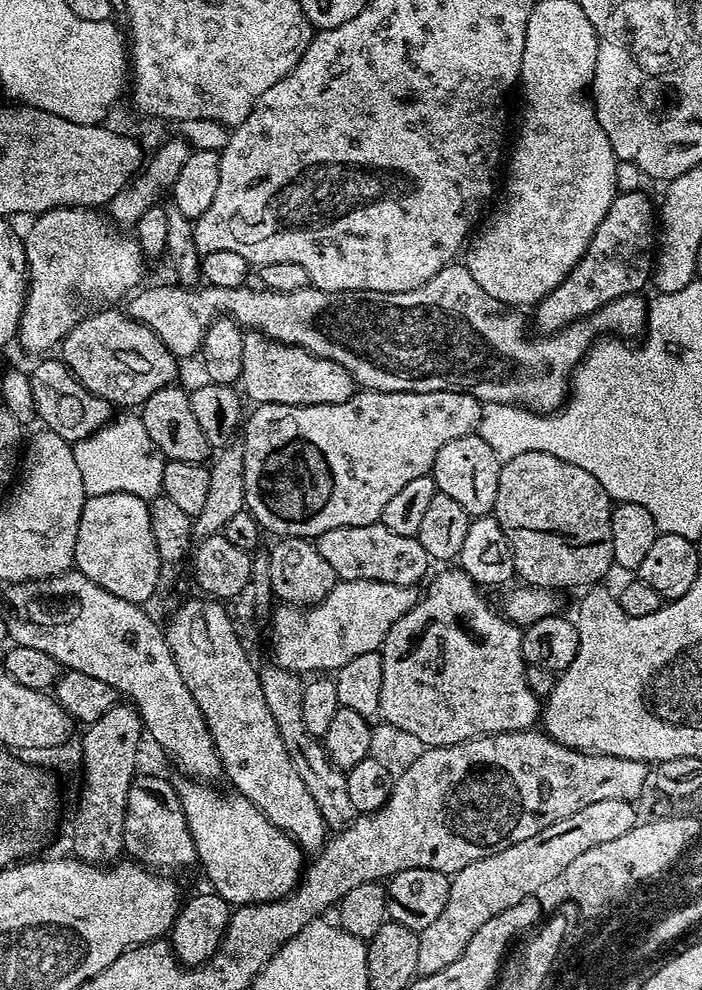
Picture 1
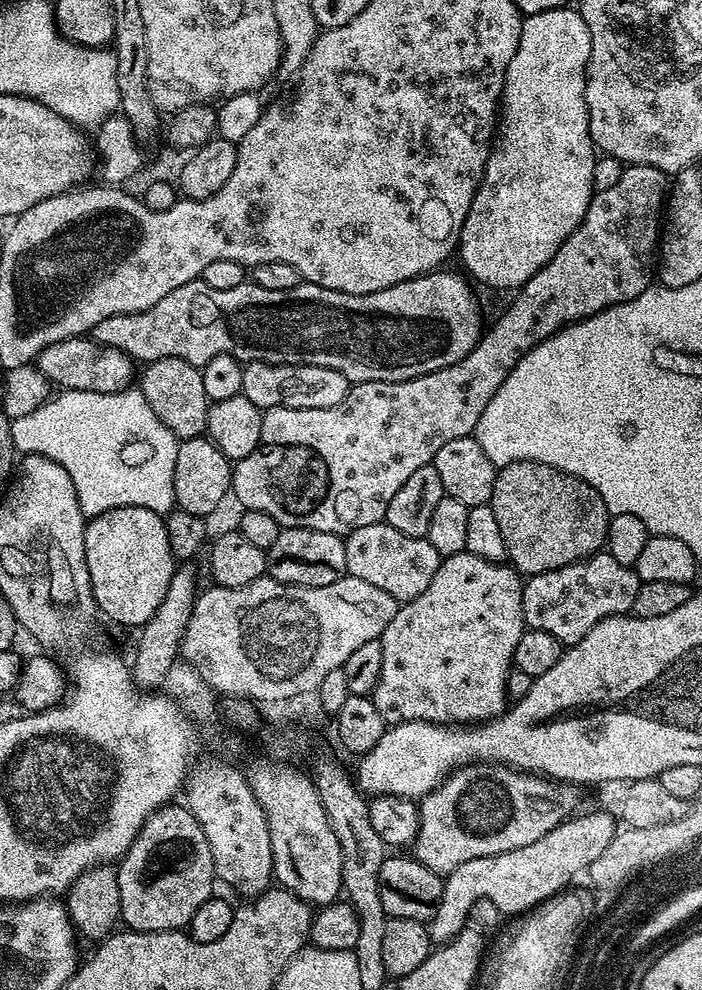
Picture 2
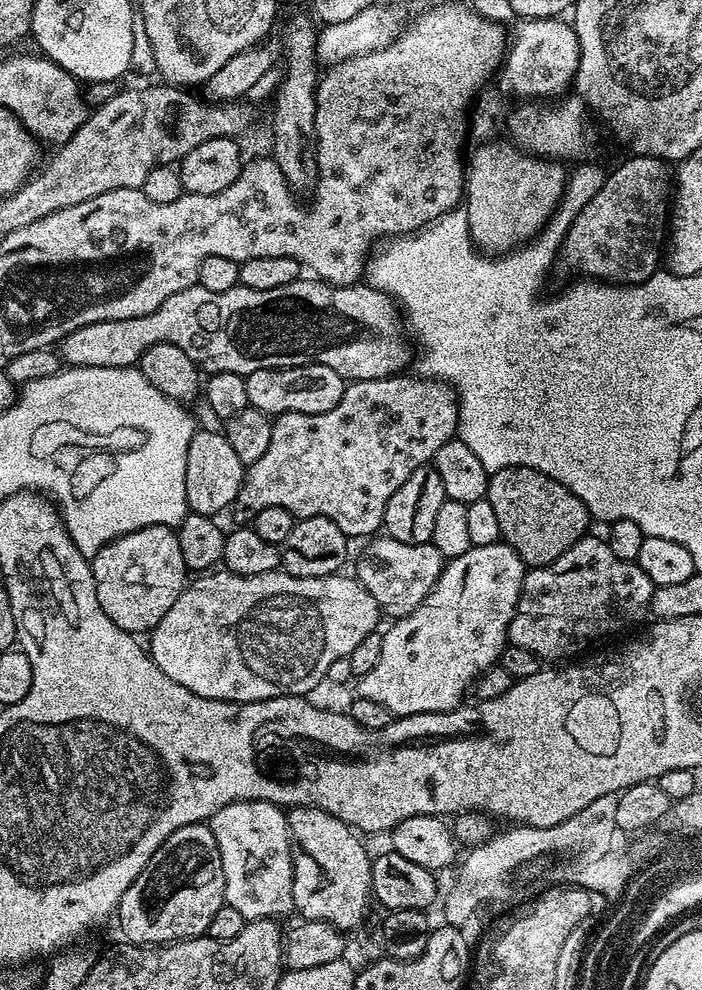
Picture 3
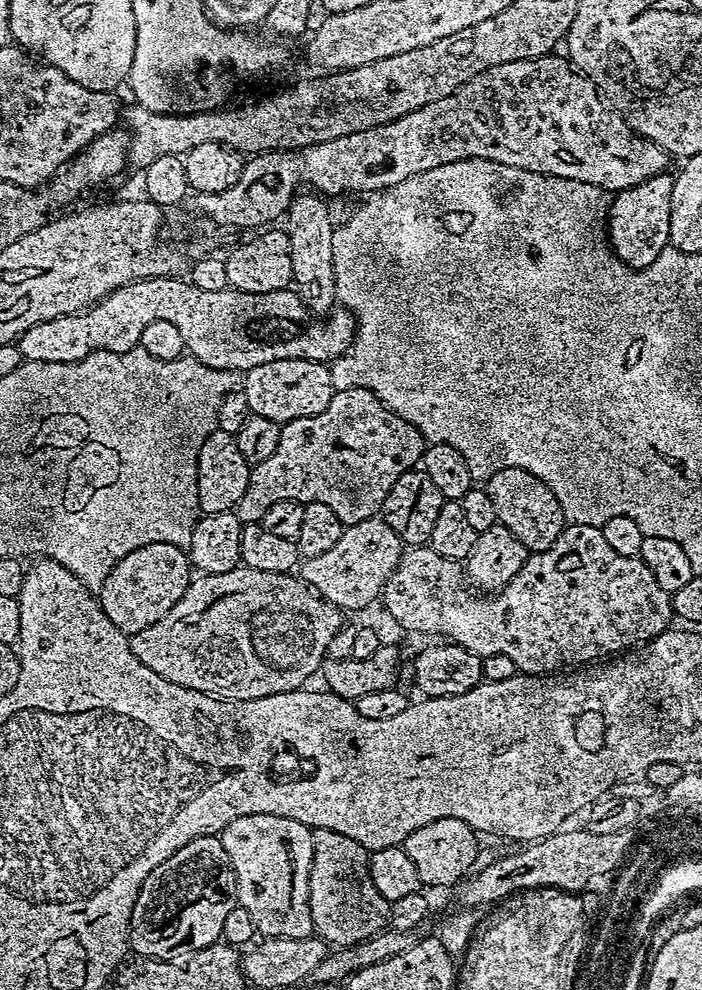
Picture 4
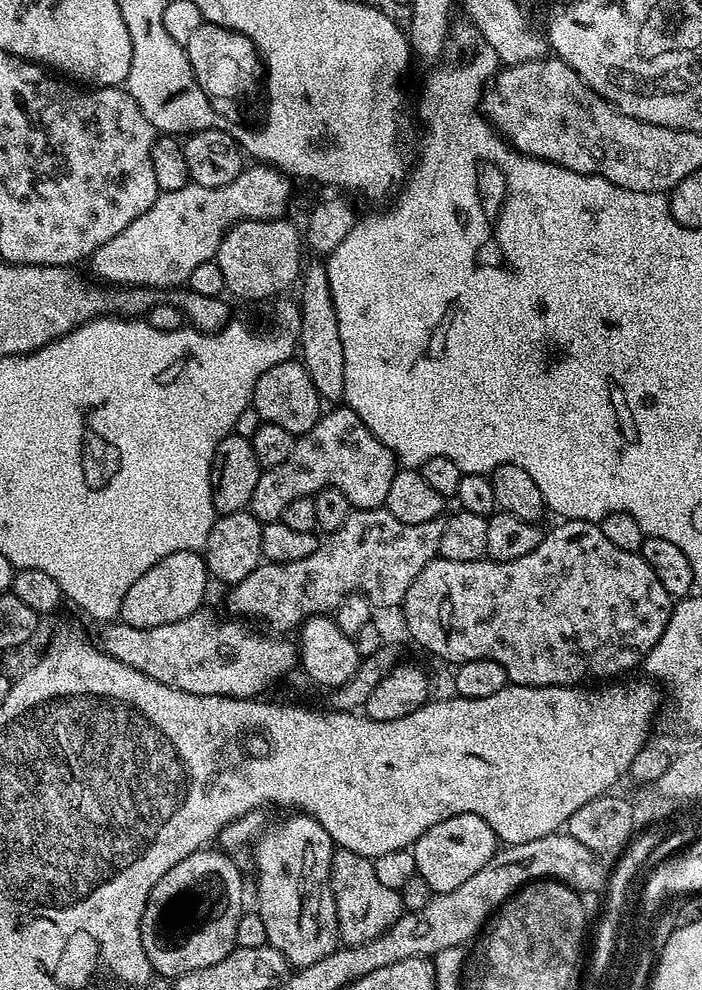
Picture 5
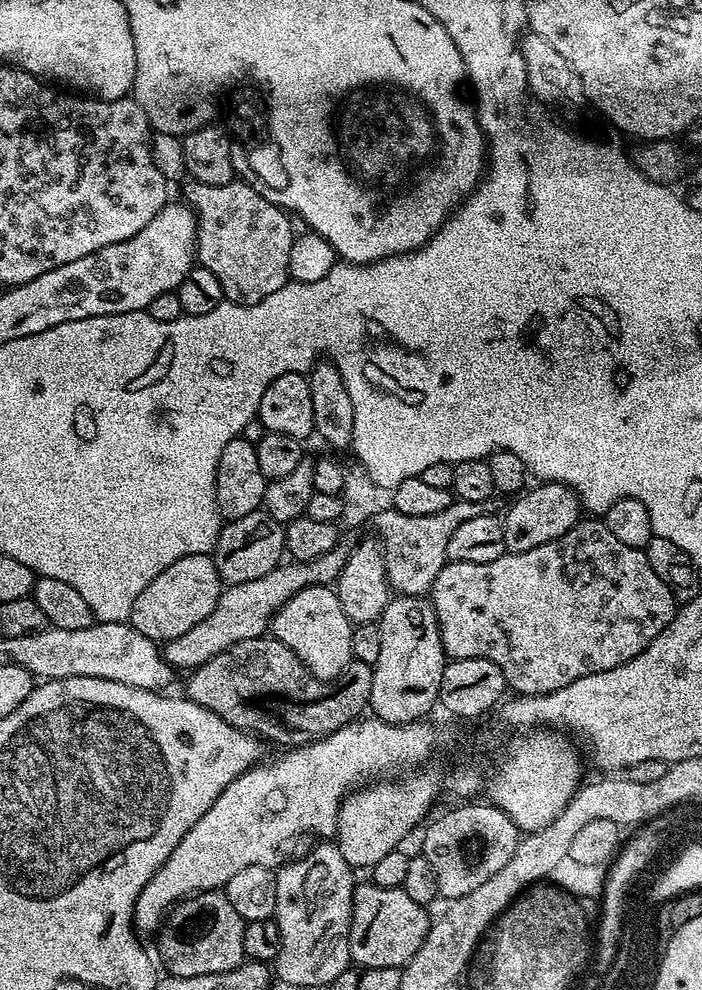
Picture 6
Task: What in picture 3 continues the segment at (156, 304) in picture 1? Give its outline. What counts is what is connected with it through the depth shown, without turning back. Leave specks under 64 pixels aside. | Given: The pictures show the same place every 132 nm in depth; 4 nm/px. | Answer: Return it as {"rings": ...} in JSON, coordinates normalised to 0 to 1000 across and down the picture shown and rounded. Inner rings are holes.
{"rings":[[[429,281],[413,285],[413,289],[396,289],[392,293],[356,293],[340,289],[328,293],[316,293],[316,297],[305,297],[305,293],[293,293],[283,289],[254,293],[254,297],[242,297],[225,313],[219,313],[207,319],[197,321],[179,321],[178,323],[158,323],[157,325],[134,325],[128,329],[117,329],[117,333],[105,333],[105,337],[94,337],[94,341],[87,343],[83,348],[84,359],[93,369],[104,372],[187,372],[198,369],[202,358],[214,349],[229,345],[242,345],[254,349],[254,354],[265,354],[271,362],[278,366],[279,371],[292,377],[326,376],[350,381],[362,374],[379,374],[380,372],[417,372],[432,368],[457,368],[470,370],[493,386],[504,384],[531,384],[546,380],[561,380],[577,375],[581,368],[581,347],[570,340],[570,327],[573,331],[573,315],[567,310],[566,304],[548,295],[540,295],[537,291],[526,289],[523,286],[497,287],[494,291],[481,291],[477,287],[464,287],[460,283],[449,281]]]}

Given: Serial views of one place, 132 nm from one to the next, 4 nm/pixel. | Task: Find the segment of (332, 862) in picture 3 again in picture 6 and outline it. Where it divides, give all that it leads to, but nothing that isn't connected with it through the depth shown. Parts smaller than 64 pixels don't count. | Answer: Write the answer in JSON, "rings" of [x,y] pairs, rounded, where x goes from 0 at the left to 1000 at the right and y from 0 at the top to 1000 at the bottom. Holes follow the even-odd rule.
{"rings":[[[528,891],[509,892],[501,903],[501,930],[496,944],[496,964],[503,975],[520,978],[567,978],[574,979],[584,968],[601,956],[610,946],[613,925],[608,925],[605,914],[585,909],[574,897],[546,897]]]}

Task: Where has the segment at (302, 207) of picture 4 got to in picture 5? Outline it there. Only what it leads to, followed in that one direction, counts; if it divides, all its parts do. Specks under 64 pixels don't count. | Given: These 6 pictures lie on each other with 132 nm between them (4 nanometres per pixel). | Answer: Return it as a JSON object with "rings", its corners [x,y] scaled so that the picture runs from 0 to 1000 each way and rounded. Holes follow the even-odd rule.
{"rings":[[[444,267],[432,272],[430,278],[425,284],[425,292],[427,291],[427,300],[425,306],[427,308],[427,337],[425,340],[425,360],[433,369],[433,373],[442,378],[442,386],[447,386],[447,390],[453,394],[457,405],[479,404],[473,406],[484,406],[491,403],[493,393],[496,391],[496,357],[490,354],[487,345],[487,337],[481,333],[481,317],[479,310],[473,304],[473,290],[470,289],[470,281],[467,280],[467,267]]]}

